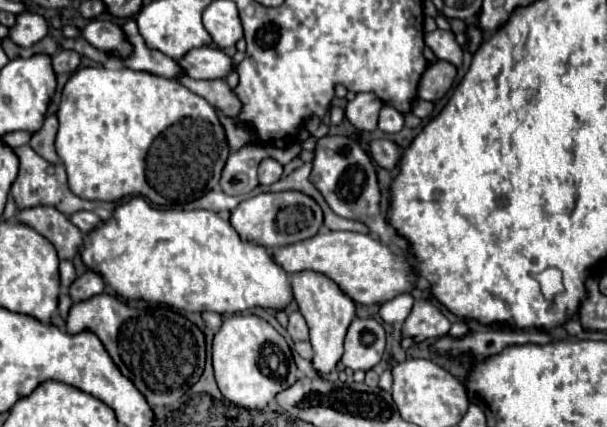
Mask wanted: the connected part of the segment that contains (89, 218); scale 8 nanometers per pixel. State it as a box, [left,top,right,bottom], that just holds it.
[69,212,101,234]

